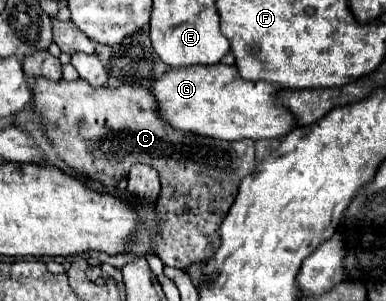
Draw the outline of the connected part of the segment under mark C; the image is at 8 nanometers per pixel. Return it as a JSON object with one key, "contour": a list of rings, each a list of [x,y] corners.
{"contour":[[[37,78],[31,90],[35,94],[33,106],[43,118],[43,130],[47,138],[51,140],[57,154],[81,176],[97,180],[105,186],[115,186],[119,178],[127,174],[135,162],[145,162],[159,170],[161,194],[157,200],[159,202],[157,218],[159,218],[161,234],[153,238],[153,244],[159,250],[159,258],[163,260],[165,266],[185,268],[191,262],[211,258],[213,250],[217,250],[217,246],[221,244],[219,226],[237,196],[237,188],[241,180],[249,176],[255,168],[255,142],[253,140],[225,142],[225,140],[213,140],[207,136],[199,136],[197,140],[197,134],[173,128],[159,114],[157,98],[147,88],[141,88],[141,86],[93,88],[81,78],[73,82],[67,82],[67,80],[49,82],[49,80]]]}

